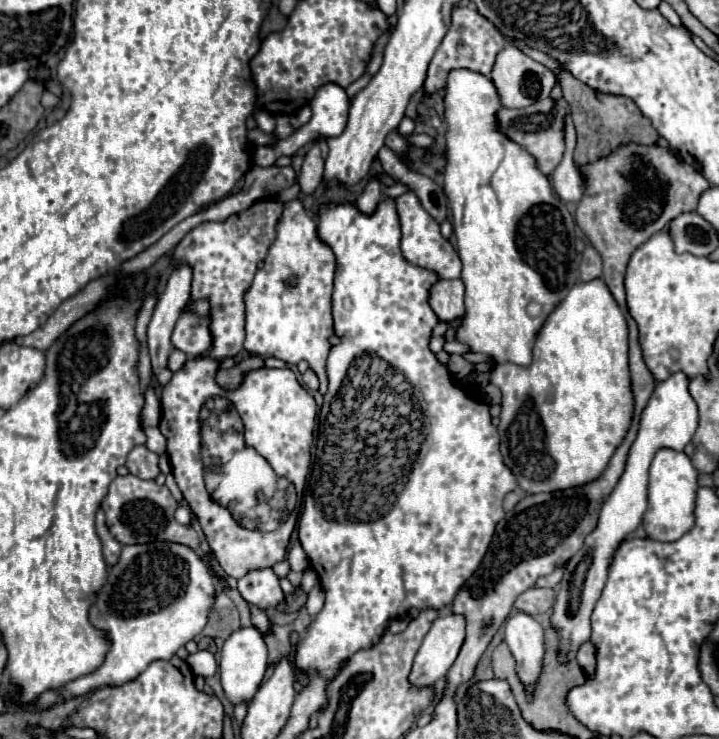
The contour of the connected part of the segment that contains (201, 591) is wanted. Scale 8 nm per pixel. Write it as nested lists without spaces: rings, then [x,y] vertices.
[[[150,542],[150,544],[134,544],[134,546],[122,546],[120,558],[114,566],[108,570],[108,580],[98,592],[96,602],[90,606],[90,622],[94,628],[102,630],[106,634],[106,640],[110,644],[110,650],[104,658],[104,662],[98,666],[98,670],[80,676],[66,686],[58,690],[46,690],[42,696],[34,700],[34,704],[26,704],[18,700],[18,688],[14,688],[8,696],[4,696],[6,710],[8,712],[30,712],[30,710],[48,710],[50,706],[70,700],[72,696],[84,696],[90,690],[98,690],[102,686],[122,686],[130,680],[134,680],[146,666],[154,660],[166,660],[176,654],[180,646],[190,642],[196,634],[202,632],[208,620],[208,610],[214,604],[216,588],[212,574],[208,572],[202,558],[188,546],[176,544],[176,542]]]

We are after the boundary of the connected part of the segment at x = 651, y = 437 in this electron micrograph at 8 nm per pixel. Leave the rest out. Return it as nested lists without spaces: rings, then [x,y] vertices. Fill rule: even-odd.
[[[682,372],[670,374],[666,380],[658,382],[654,394],[650,396],[646,410],[642,412],[640,430],[630,448],[626,470],[618,486],[612,490],[610,498],[604,502],[596,530],[586,538],[582,550],[574,554],[566,566],[564,578],[560,582],[560,592],[556,596],[554,612],[550,616],[550,628],[556,632],[558,642],[560,642],[558,644],[560,664],[568,664],[572,658],[576,658],[578,648],[590,640],[590,614],[606,584],[608,560],[614,556],[618,544],[626,536],[630,536],[644,518],[644,512],[648,506],[648,498],[646,498],[648,468],[650,468],[654,454],[660,448],[684,450],[684,446],[692,440],[696,428],[698,428],[698,406],[688,392],[688,376]]]

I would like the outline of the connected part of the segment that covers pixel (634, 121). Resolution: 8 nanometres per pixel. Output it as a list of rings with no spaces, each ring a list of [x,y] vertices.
[[[560,64],[560,88],[564,98],[570,102],[574,112],[574,126],[578,134],[576,150],[574,150],[574,162],[586,164],[588,160],[596,160],[608,152],[612,152],[616,146],[626,142],[638,142],[638,144],[656,144],[658,132],[650,124],[648,118],[644,118],[638,110],[638,106],[626,98],[626,96],[614,96],[614,94],[602,94],[586,86],[584,82],[578,82],[562,64]]]

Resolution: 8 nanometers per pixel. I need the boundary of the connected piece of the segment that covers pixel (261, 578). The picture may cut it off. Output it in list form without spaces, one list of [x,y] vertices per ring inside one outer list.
[[[272,568],[250,570],[248,574],[244,574],[238,580],[238,592],[246,602],[252,602],[260,608],[274,608],[284,600],[280,578]]]

